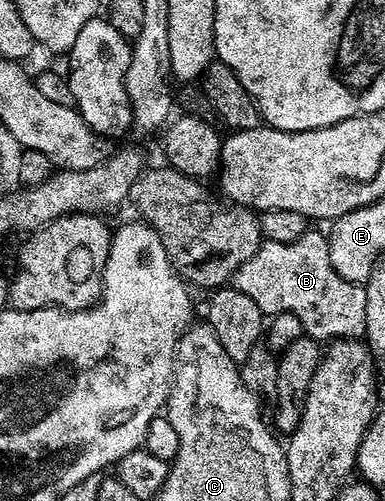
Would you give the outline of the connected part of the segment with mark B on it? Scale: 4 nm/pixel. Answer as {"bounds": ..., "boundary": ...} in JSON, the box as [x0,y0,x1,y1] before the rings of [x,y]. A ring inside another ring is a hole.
{"bounds":[232,229,367,341],"boundary":[[[309,229],[305,232],[305,235],[301,239],[295,240],[293,243],[272,243],[262,242],[261,248],[249,258],[248,261],[242,265],[237,274],[233,277],[232,286],[238,287],[243,293],[247,293],[247,297],[251,297],[251,301],[255,301],[255,305],[259,305],[261,314],[266,317],[272,317],[274,315],[282,315],[283,313],[291,313],[299,317],[304,334],[316,341],[334,341],[334,340],[356,340],[358,337],[364,336],[367,331],[367,293],[364,286],[360,283],[352,283],[347,281],[343,277],[339,277],[339,273],[335,273],[335,269],[331,265],[331,253],[329,252],[329,240],[324,234],[321,235],[314,229]]]}

